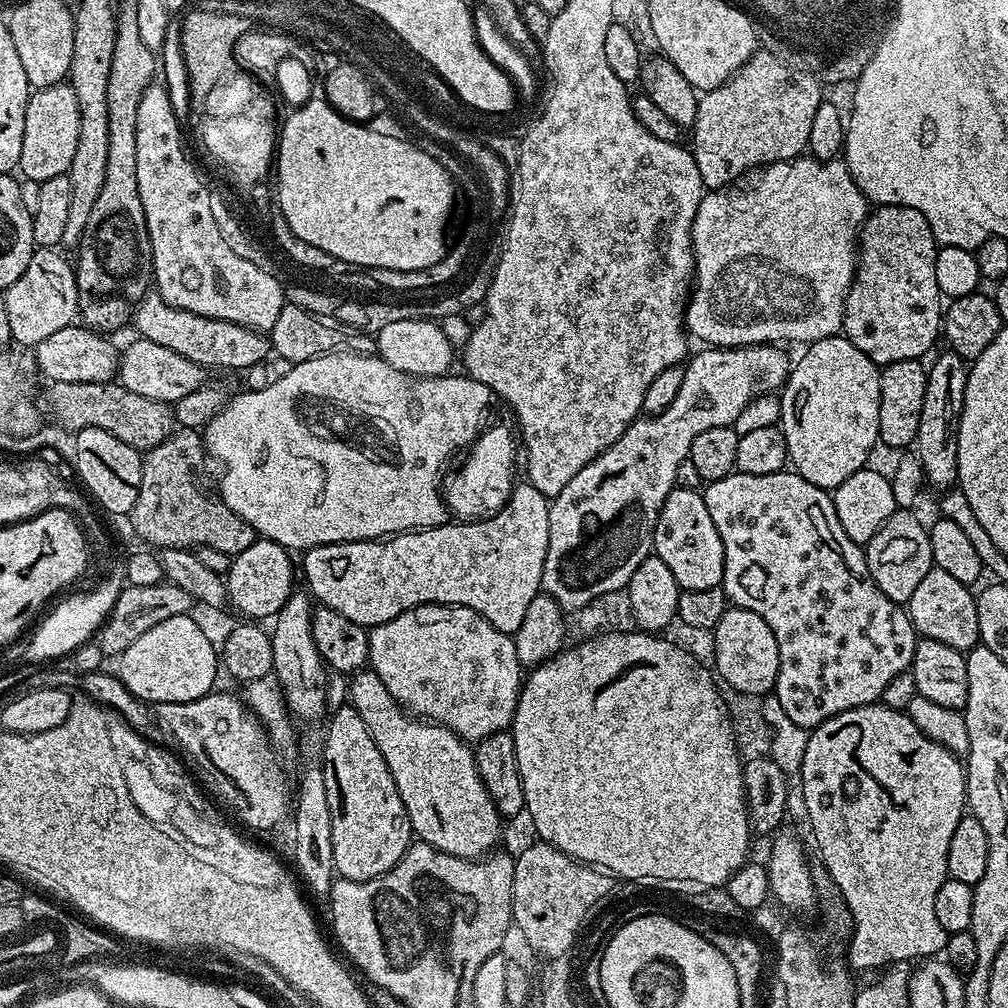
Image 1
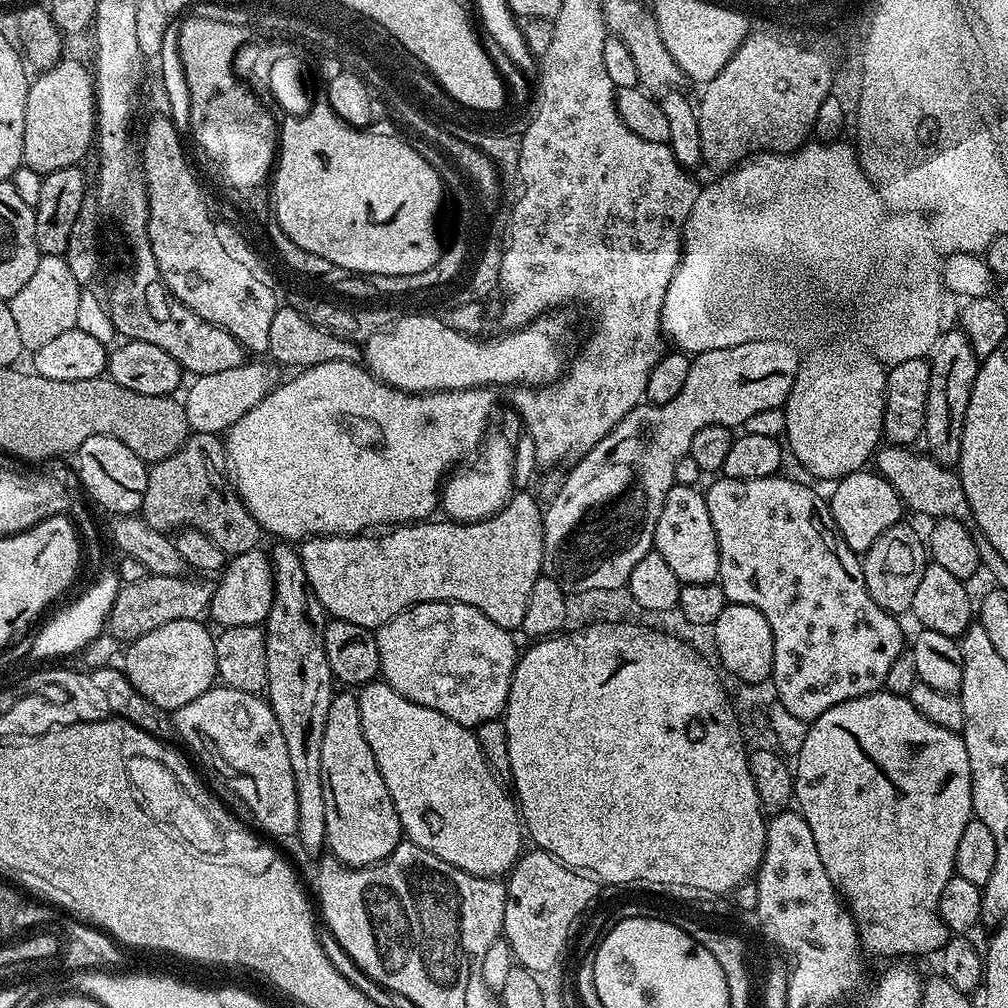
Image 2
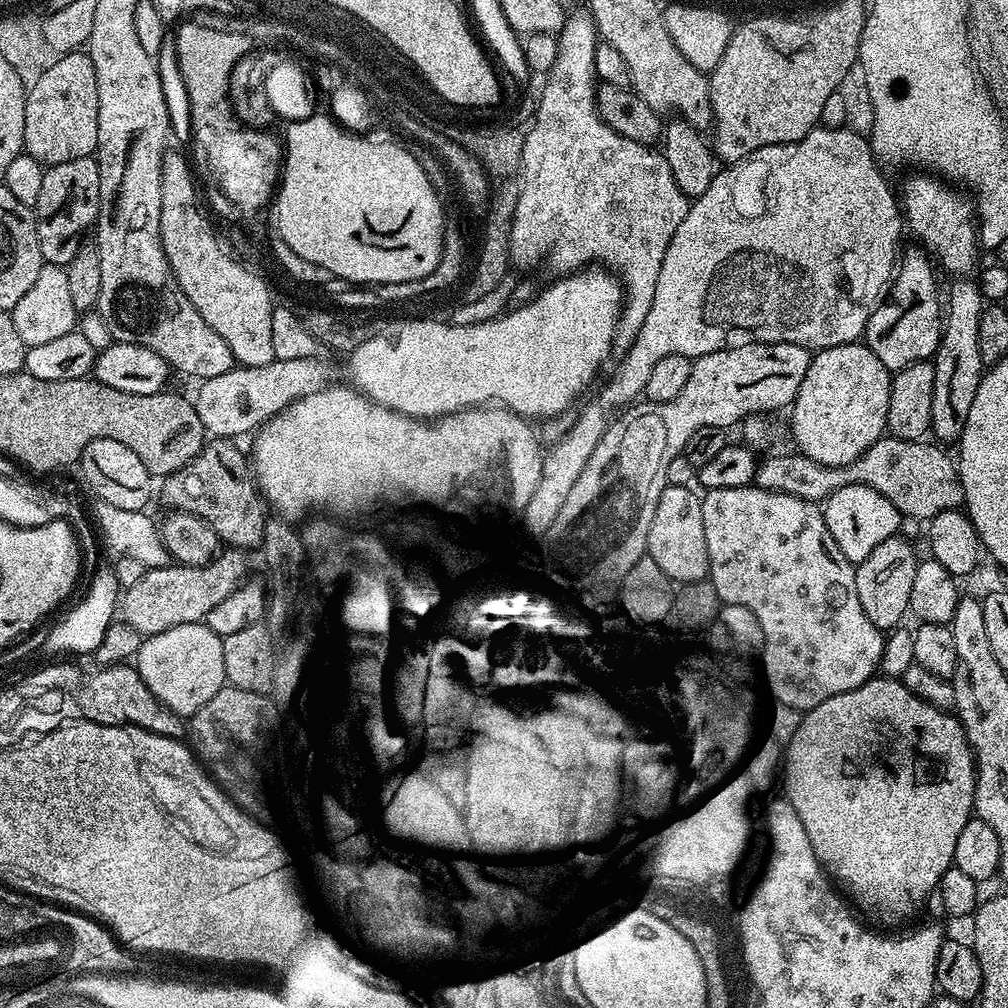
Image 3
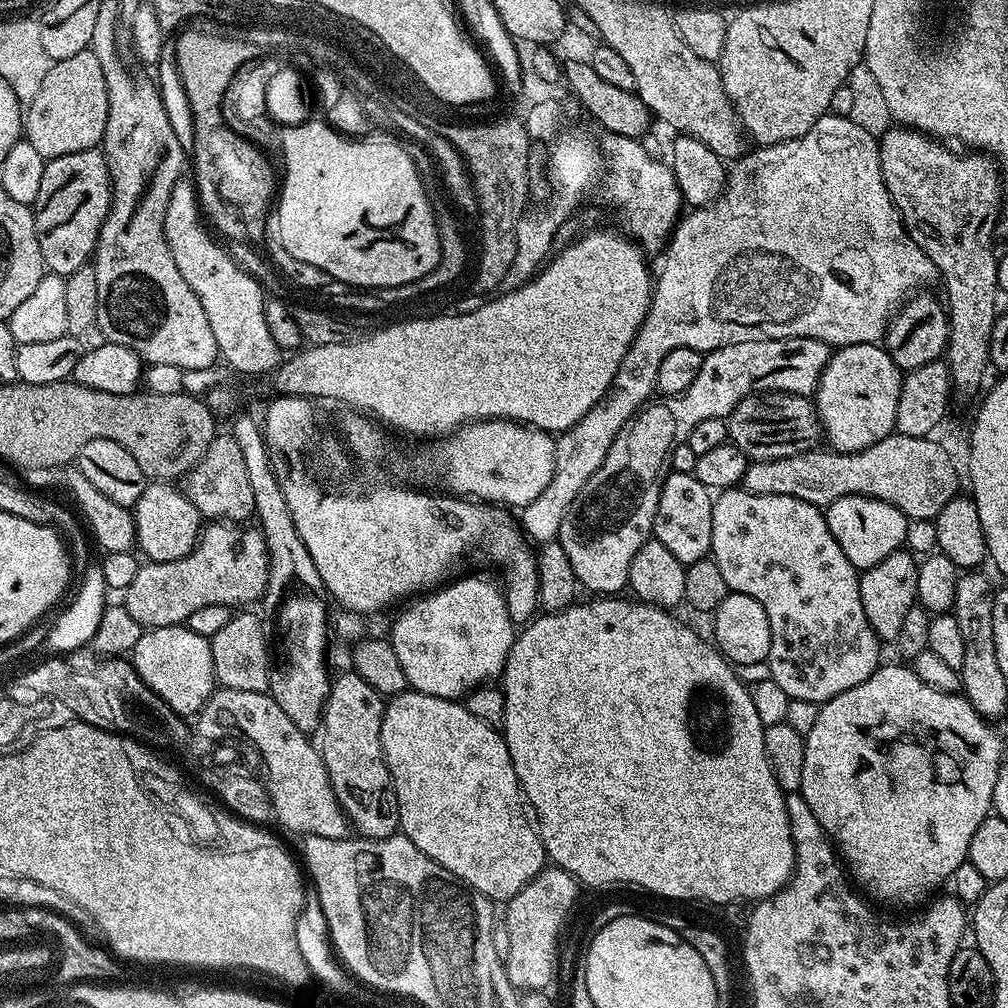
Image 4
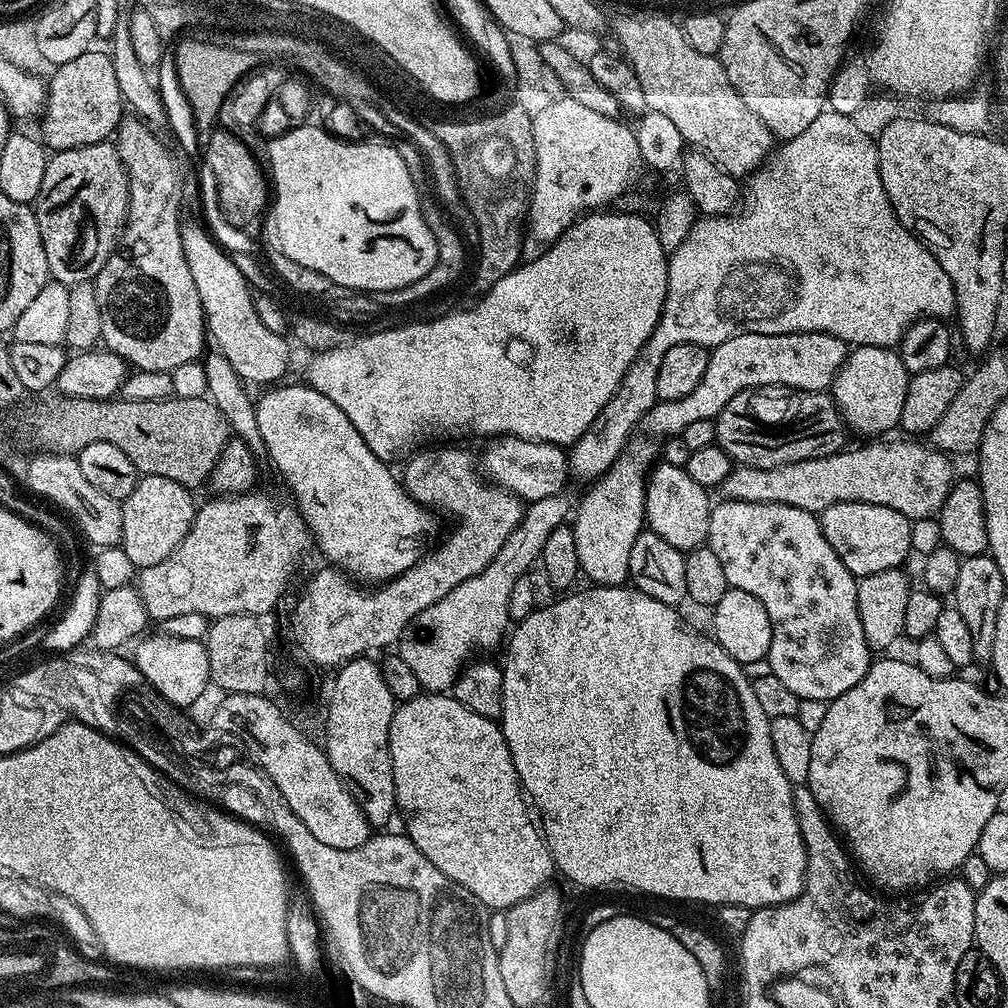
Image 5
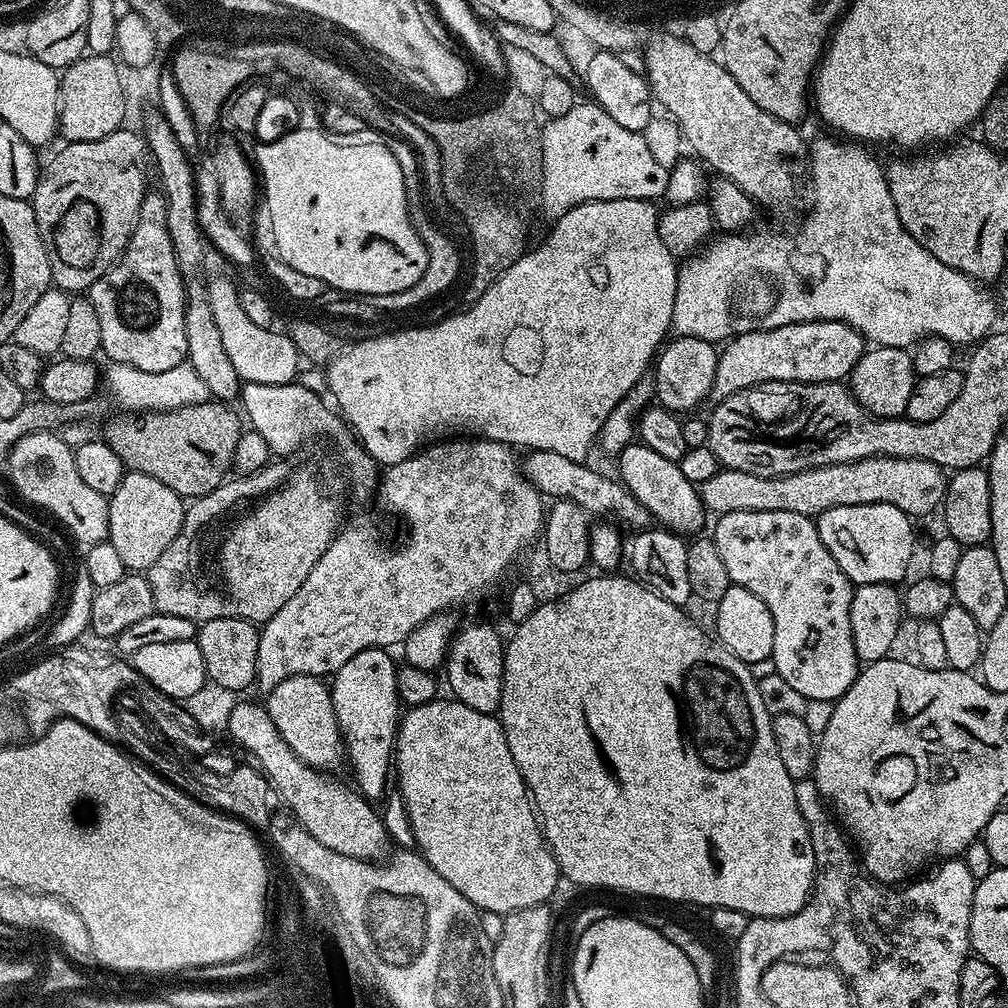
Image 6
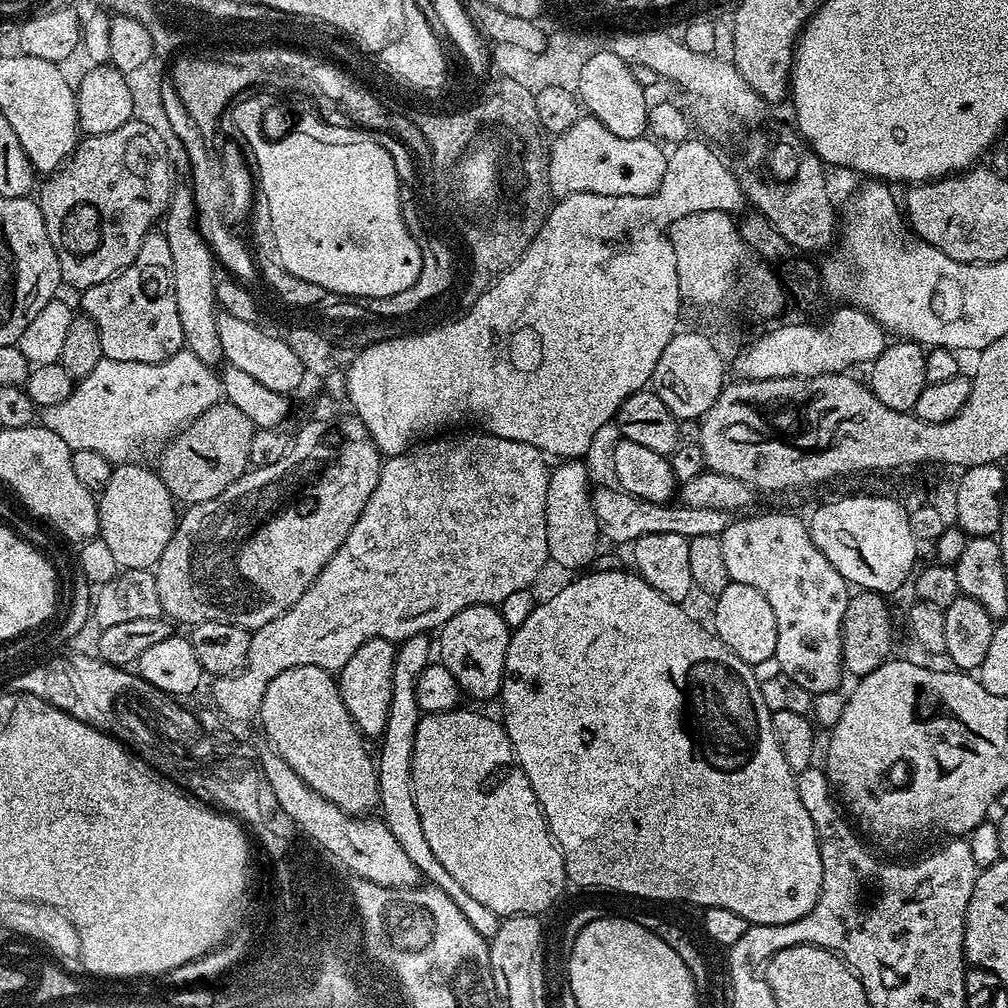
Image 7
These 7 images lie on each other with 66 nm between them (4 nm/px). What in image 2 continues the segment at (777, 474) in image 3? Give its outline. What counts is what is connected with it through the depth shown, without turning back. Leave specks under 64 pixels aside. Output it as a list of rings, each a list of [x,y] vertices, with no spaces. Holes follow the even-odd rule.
[[[888,444],[881,447],[874,456],[875,471],[894,486],[901,501],[914,511],[930,516],[932,520],[950,517],[971,525],[973,523],[972,511],[965,490],[962,489],[959,475],[947,465],[933,460],[931,456],[912,451],[916,450],[901,445]]]

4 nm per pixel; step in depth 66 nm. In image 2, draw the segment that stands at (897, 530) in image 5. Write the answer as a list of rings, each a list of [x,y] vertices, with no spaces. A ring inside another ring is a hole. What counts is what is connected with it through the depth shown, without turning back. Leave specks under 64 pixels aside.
[[[861,470],[852,472],[849,476],[843,476],[841,480],[835,481],[836,488],[830,495],[830,507],[832,517],[836,523],[836,529],[842,534],[846,546],[858,554],[863,554],[878,542],[878,538],[890,526],[901,523],[900,508],[902,501],[894,486],[883,478],[875,470]]]

